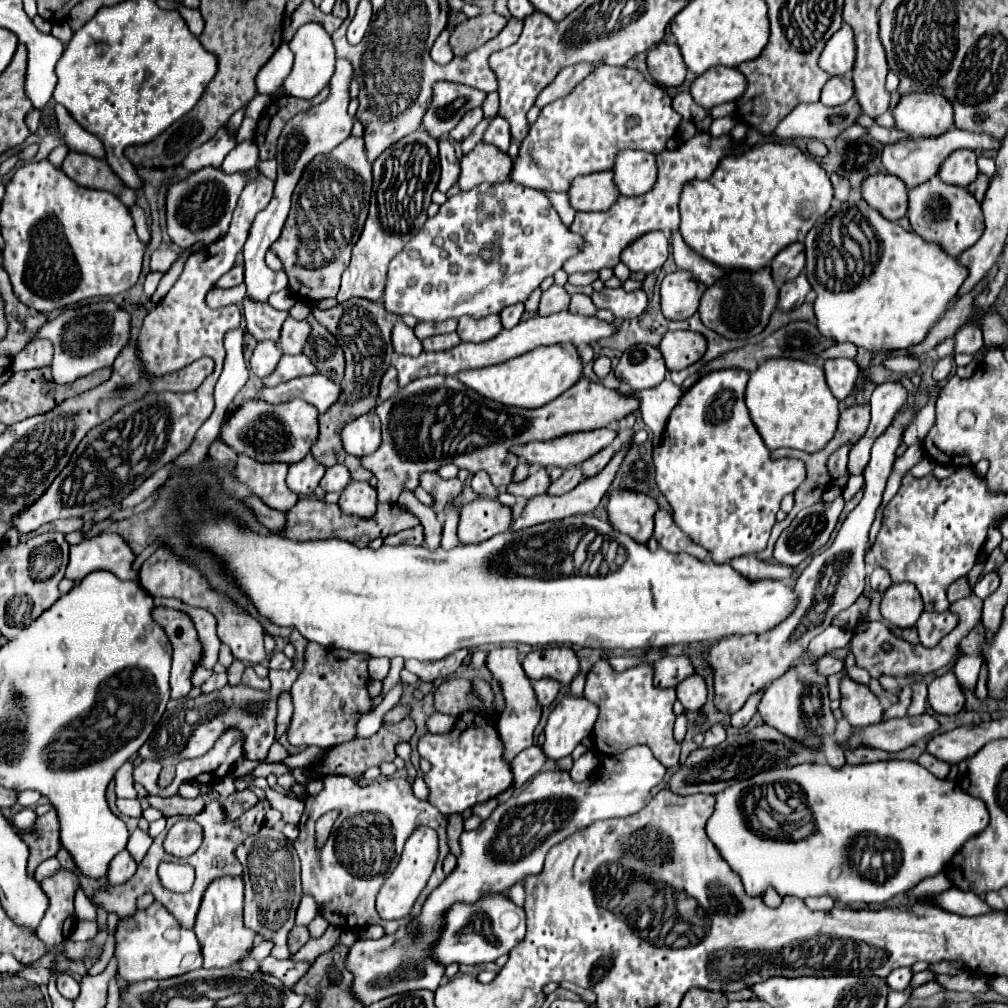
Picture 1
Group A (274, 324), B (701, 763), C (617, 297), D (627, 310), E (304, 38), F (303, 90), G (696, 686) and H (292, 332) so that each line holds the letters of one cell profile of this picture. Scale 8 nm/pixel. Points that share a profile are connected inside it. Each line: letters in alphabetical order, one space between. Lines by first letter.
A
B
C D
E F
G
H

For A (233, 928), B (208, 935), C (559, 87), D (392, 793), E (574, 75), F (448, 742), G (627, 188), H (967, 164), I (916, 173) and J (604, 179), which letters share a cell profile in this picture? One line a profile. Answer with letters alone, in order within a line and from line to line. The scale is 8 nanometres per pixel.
A B
C E
D
F
G
H
I
J

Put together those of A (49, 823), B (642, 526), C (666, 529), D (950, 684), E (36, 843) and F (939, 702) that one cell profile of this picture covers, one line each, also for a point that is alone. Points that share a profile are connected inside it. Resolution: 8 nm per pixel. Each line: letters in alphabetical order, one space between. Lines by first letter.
A E
B
C
D F

